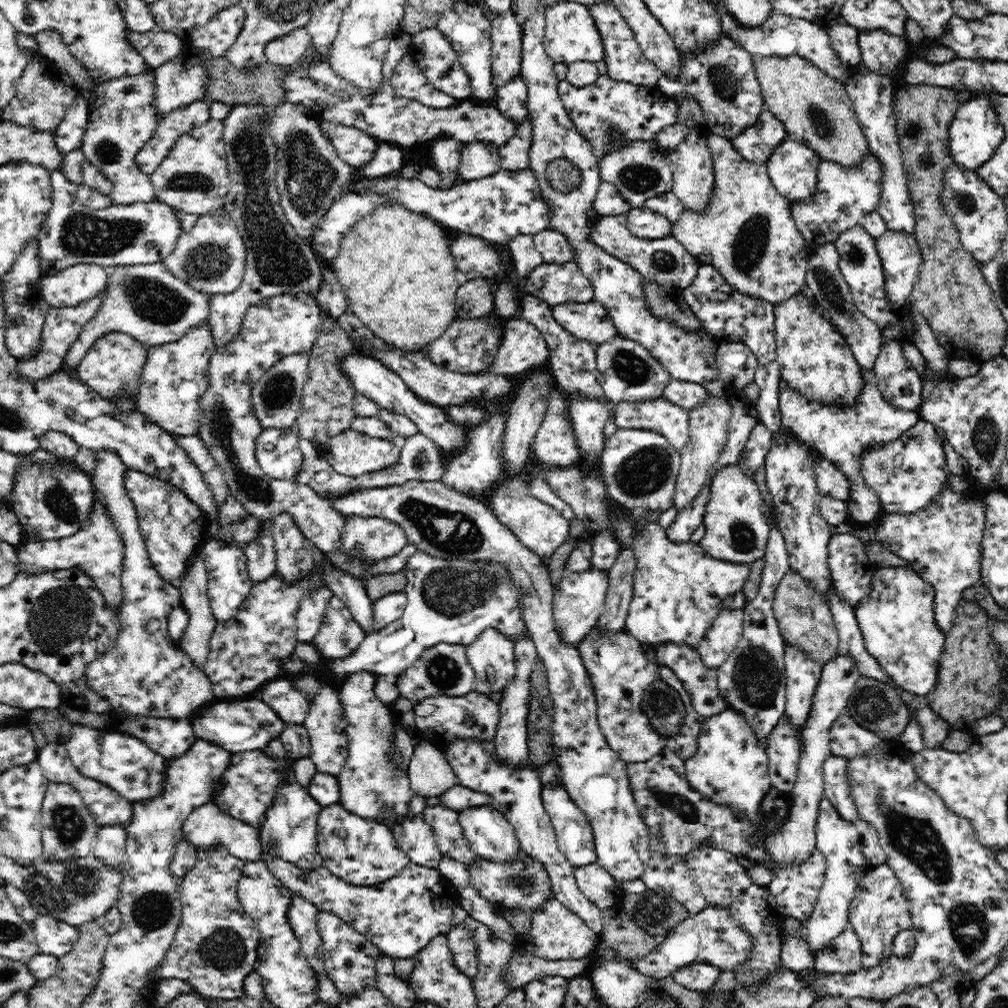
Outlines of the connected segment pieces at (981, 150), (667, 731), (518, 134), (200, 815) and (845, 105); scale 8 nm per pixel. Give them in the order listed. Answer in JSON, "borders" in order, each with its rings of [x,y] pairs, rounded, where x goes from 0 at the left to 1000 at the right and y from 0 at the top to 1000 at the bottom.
{"borders":[[[[971,94],[968,98],[955,100],[950,106],[941,125],[940,147],[945,161],[960,170],[968,170],[980,162],[987,153],[988,147],[998,137],[995,123],[989,111],[985,109],[979,95]]],[[[651,673],[638,687],[635,702],[642,708],[646,720],[663,732],[674,728],[681,709],[681,699],[671,684]]],[[[525,117],[514,124],[510,135],[495,147],[497,164],[500,169],[520,169],[525,167],[525,147],[527,144],[528,124]]],[[[206,796],[187,808],[181,819],[182,832],[186,833],[195,844],[220,838],[231,849],[238,850],[244,855],[259,854],[261,843],[259,841],[256,824],[249,817],[236,813],[218,804],[212,797]]],[[[790,55],[759,56],[747,64],[756,86],[759,107],[778,120],[783,137],[808,148],[815,159],[836,164],[853,162],[861,151],[861,140],[837,82],[821,74],[808,61]]]]}

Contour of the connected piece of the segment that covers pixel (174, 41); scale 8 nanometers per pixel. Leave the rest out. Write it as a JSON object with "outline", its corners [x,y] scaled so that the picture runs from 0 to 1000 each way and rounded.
{"outline":[[[153,29],[145,32],[127,30],[126,37],[139,55],[145,58],[151,67],[157,67],[163,62],[171,60],[181,52],[186,39],[180,38],[172,32]]]}

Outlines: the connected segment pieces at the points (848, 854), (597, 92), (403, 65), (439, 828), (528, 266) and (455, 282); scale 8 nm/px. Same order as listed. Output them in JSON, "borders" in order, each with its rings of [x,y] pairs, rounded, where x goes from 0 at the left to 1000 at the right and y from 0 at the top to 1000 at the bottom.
{"borders":[[[[819,792],[814,795],[810,817],[810,841],[819,850],[820,863],[808,903],[798,915],[800,933],[808,946],[819,940],[837,922],[843,921],[842,901],[853,873],[867,861],[880,856],[880,848],[869,829],[861,815],[839,814]]],[[[601,73],[593,75],[593,79],[583,87],[573,87],[562,78],[557,79],[554,91],[571,129],[585,142],[587,151],[594,158],[612,149],[611,144],[605,142],[607,129],[622,139],[646,140],[659,126],[673,121],[669,97],[654,91],[651,86],[612,80]]],[[[407,53],[391,67],[386,81],[393,95],[406,97],[427,107],[448,107],[455,101],[455,98],[433,88],[424,80],[423,74]]],[[[437,799],[424,800],[418,811],[429,820],[434,840],[439,849],[446,849],[464,859],[473,856],[475,851],[460,831],[452,805]]],[[[512,234],[501,246],[506,249],[512,272],[518,277],[522,277],[535,263],[541,262],[538,252],[532,247],[529,234]]],[[[397,201],[375,203],[366,213],[361,213],[345,230],[342,230],[335,254],[327,258],[327,265],[331,272],[333,272],[333,275],[335,275],[337,285],[341,289],[345,309],[355,313],[359,317],[359,320],[363,321],[363,324],[373,334],[377,334],[377,336],[383,338],[383,341],[388,343],[388,345],[402,347],[403,349],[405,347],[413,349],[417,345],[423,345],[425,341],[431,339],[432,335],[438,333],[438,330],[453,315],[453,287],[458,283],[458,279],[456,271],[453,269],[449,251],[447,250],[446,237],[442,225],[429,217],[429,215],[423,214],[423,212],[404,207]]]]}

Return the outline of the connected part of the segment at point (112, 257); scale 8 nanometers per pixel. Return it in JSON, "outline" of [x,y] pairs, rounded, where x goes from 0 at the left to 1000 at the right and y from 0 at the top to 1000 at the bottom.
{"outline":[[[60,167],[51,171],[51,186],[52,202],[36,236],[39,238],[41,264],[45,268],[45,274],[83,261],[114,266],[162,261],[171,252],[178,235],[182,232],[179,221],[182,212],[171,203],[153,198],[133,202],[111,202],[99,208],[89,207],[76,197],[76,184],[71,183]]]}

